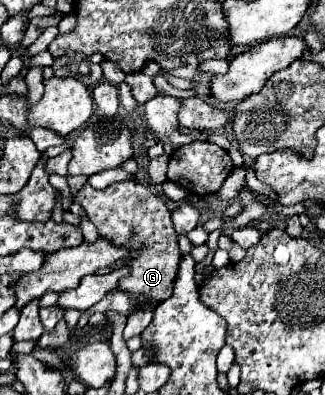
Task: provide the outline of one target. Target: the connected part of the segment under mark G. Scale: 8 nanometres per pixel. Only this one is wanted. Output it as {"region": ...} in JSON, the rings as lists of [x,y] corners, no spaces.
{"region":[[[135,180],[115,182],[105,190],[95,190],[85,184],[77,192],[77,202],[83,206],[89,220],[97,226],[99,234],[105,240],[111,240],[111,244],[125,246],[129,252],[135,252],[133,258],[125,260],[129,266],[129,276],[119,280],[119,290],[131,294],[133,298],[139,298],[141,306],[155,306],[167,300],[173,294],[173,282],[183,258],[167,202],[155,190],[151,190],[149,184]]]}

